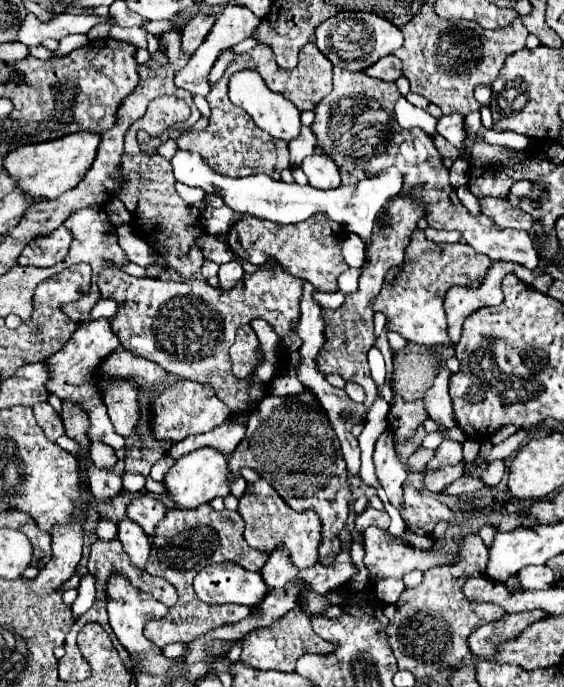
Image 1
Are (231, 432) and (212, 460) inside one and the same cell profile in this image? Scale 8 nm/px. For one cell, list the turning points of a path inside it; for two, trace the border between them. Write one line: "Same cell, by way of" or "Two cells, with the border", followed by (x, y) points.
Two cells, with the border (175, 460), (204, 447), (216, 449), (216, 451), (220, 451), (224, 457), (228, 458)

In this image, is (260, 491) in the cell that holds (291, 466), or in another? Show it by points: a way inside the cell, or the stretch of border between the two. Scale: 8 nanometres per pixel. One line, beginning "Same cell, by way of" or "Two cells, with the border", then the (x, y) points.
Two cells, with the border (260, 477), (263, 477), (272, 487), (275, 487), (278, 495), (294, 511), (312, 510), (320, 516), (323, 530), (321, 541), (317, 548)

